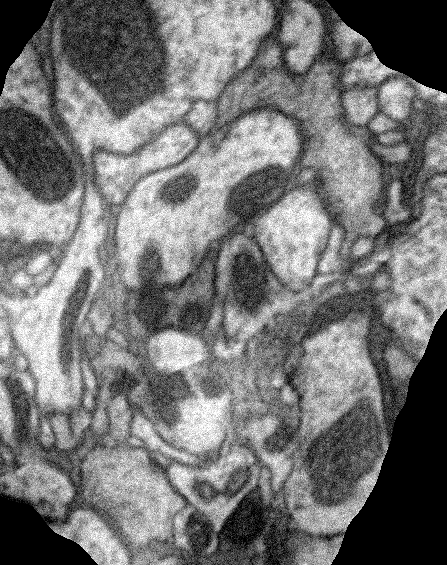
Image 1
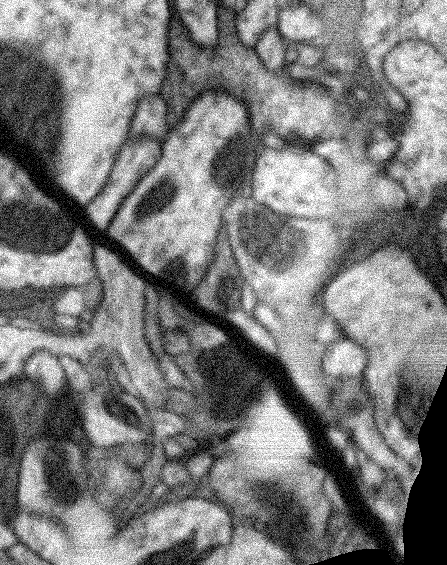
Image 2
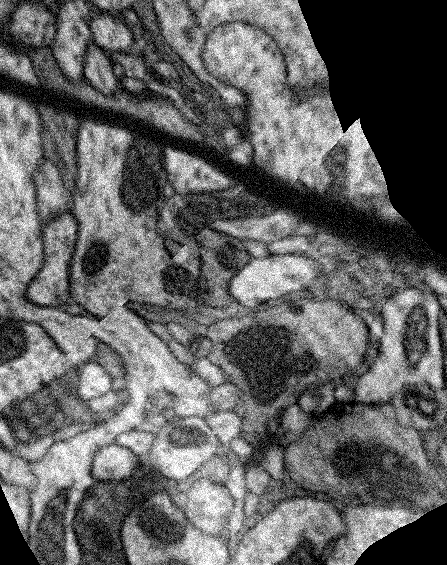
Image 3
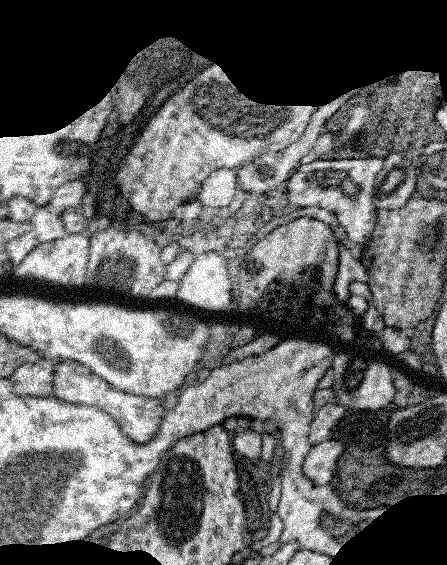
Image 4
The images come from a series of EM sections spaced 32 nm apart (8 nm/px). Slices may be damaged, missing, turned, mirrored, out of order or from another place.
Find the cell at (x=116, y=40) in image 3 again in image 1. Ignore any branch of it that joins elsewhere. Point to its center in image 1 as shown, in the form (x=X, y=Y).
(x=395, y=96)

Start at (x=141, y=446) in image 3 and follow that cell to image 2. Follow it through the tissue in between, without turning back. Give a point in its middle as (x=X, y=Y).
(x=78, y=379)

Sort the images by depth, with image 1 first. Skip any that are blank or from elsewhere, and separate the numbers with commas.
1, 4, 2, 3

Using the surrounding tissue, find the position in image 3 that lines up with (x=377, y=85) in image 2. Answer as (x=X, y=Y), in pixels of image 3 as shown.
(x=207, y=85)

